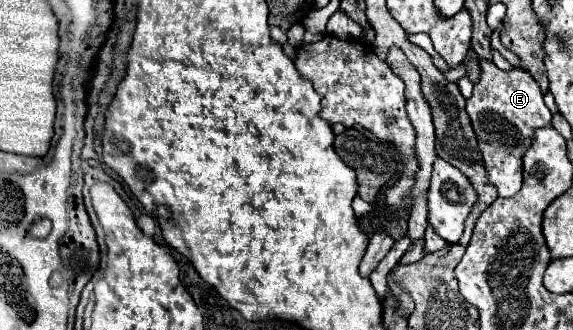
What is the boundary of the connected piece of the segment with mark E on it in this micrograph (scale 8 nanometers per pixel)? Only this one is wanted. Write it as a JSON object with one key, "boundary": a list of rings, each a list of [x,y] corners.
{"boundary":[[[482,59],[480,79],[474,85],[472,97],[466,101],[466,111],[472,119],[488,181],[498,189],[500,197],[516,195],[522,187],[522,157],[532,145],[534,131],[548,127],[552,119],[550,109],[544,105],[540,85],[526,69],[502,71],[492,59]]]}

